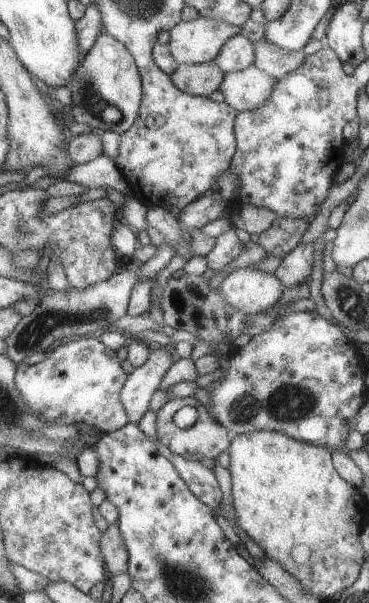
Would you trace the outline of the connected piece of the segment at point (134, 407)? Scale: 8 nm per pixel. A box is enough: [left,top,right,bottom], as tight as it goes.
[120,348,173,424]

